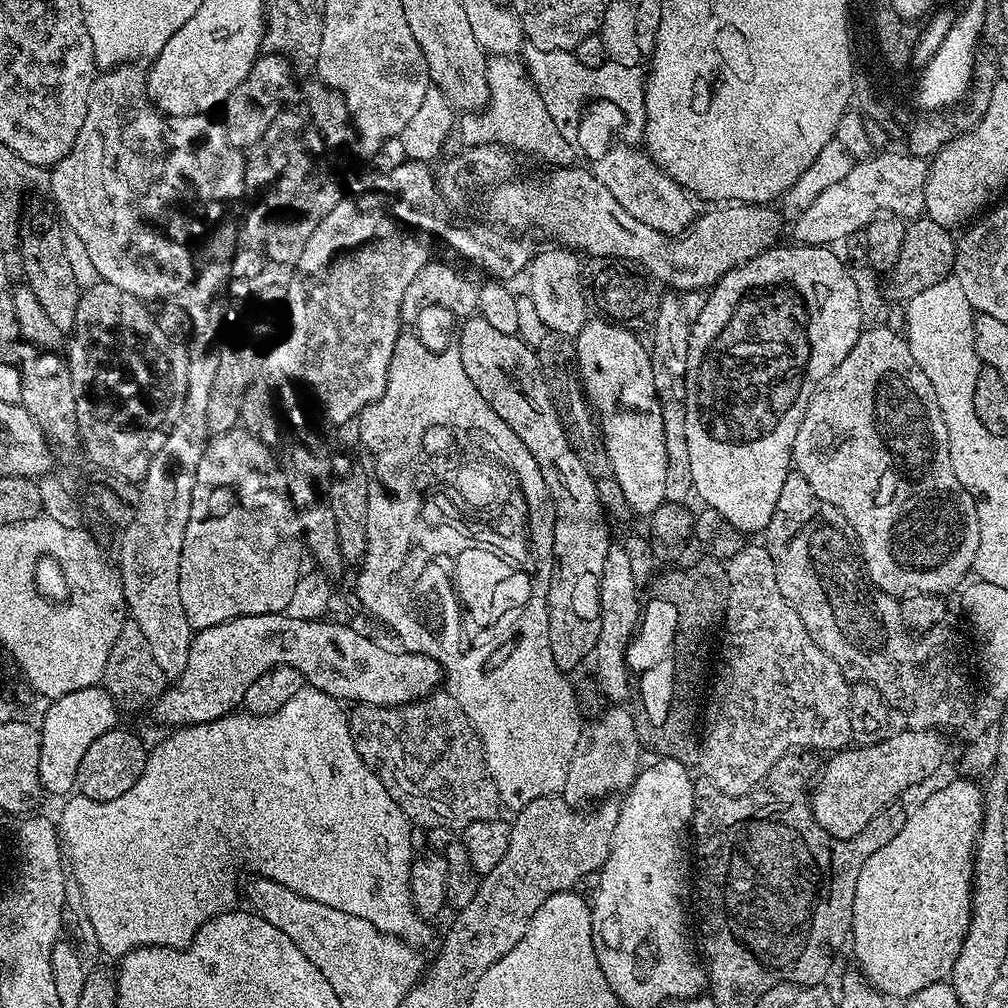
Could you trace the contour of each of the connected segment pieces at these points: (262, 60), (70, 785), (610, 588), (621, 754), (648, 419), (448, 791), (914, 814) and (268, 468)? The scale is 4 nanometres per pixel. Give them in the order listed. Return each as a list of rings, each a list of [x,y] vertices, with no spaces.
[[[261,54],[257,56],[250,74],[227,96],[222,105],[222,123],[228,141],[235,148],[247,150],[266,134],[266,129],[270,127],[270,122],[278,118],[278,114],[287,101],[294,95],[294,73],[292,65],[283,56],[273,56],[271,54]]]
[[[100,686],[74,690],[51,701],[47,706],[49,708],[44,716],[44,724],[39,725],[42,738],[38,762],[40,787],[45,793],[53,792],[54,795],[64,798],[76,787],[78,762],[82,762],[82,754],[90,750],[90,742],[94,742],[94,738],[102,738],[102,734],[117,727],[118,709],[111,694]]]
[[[613,543],[606,554],[600,579],[600,629],[594,653],[596,680],[609,696],[609,701],[624,702],[634,692],[634,676],[628,667],[628,647],[636,635],[642,611],[642,594],[636,589],[636,572],[632,569],[632,556],[622,545]]]
[[[608,706],[604,713],[597,718],[592,724],[592,729],[587,729],[586,739],[577,747],[576,753],[572,755],[572,761],[568,767],[566,774],[566,782],[564,783],[563,798],[567,804],[572,807],[581,807],[582,803],[588,800],[596,800],[592,802],[600,802],[611,792],[627,793],[628,789],[634,783],[637,773],[642,768],[640,762],[640,740],[642,744],[642,736],[636,733],[636,720],[630,713],[624,709],[624,706]]]
[[[589,318],[585,320],[582,330],[574,337],[576,342],[576,367],[580,370],[580,382],[584,385],[584,395],[594,409],[595,419],[600,420],[600,432],[604,435],[604,452],[608,455],[608,464],[612,467],[611,479],[622,486],[622,494],[626,494],[626,502],[630,502],[633,513],[637,517],[648,518],[652,512],[658,510],[666,502],[666,438],[662,434],[662,410],[658,402],[658,394],[654,390],[654,370],[652,369],[652,357],[649,349],[639,340],[637,333],[630,328],[623,328],[617,324],[611,324],[603,318]]]
[[[437,690],[424,700],[397,708],[356,704],[353,709],[348,712],[348,725],[350,738],[354,738],[354,750],[358,750],[362,762],[380,778],[390,798],[398,802],[413,825],[462,830],[479,820],[493,819],[499,813],[496,811],[501,811],[500,795],[488,773],[480,735],[447,690]]]
[[[960,778],[964,780],[952,780],[945,788],[932,792],[916,809],[912,808],[906,818],[906,824],[882,850],[874,850],[870,858],[862,866],[862,874],[858,874],[858,886],[854,890],[854,906],[852,907],[852,930],[850,933],[850,948],[856,951],[856,960],[859,971],[865,980],[885,997],[900,996],[907,998],[918,994],[918,990],[926,990],[926,986],[934,986],[947,981],[952,974],[952,967],[962,950],[962,942],[966,930],[970,926],[970,914],[972,913],[972,855],[976,849],[976,839],[980,833],[980,823],[984,817],[984,793],[981,785],[975,784],[975,779]]]
[[[233,430],[211,437],[198,462],[190,522],[186,522],[186,538],[182,538],[180,567],[182,610],[186,610],[193,629],[218,626],[239,616],[282,612],[294,595],[294,586],[302,575],[300,555],[305,555],[306,545],[281,461],[277,457],[275,460],[272,452],[269,445],[260,444],[248,432]]]

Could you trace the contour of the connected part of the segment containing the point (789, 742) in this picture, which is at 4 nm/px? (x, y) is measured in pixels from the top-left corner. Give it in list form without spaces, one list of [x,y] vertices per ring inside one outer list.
[[[745,543],[744,548],[738,550],[738,554],[734,554],[734,558],[730,558],[726,562],[728,601],[724,613],[725,623],[722,628],[722,636],[724,632],[724,649],[720,652],[720,669],[714,672],[716,681],[713,684],[711,681],[710,691],[707,693],[706,703],[702,708],[702,739],[698,768],[699,771],[704,771],[705,777],[703,776],[703,779],[711,787],[720,791],[723,796],[744,796],[746,793],[754,791],[766,778],[770,766],[774,766],[774,762],[778,762],[778,758],[800,750],[796,748],[843,750],[852,744],[852,735],[850,734],[850,694],[852,690],[850,681],[844,675],[843,670],[836,665],[834,658],[827,656],[814,642],[812,633],[806,630],[806,626],[802,626],[802,618],[798,618],[798,610],[794,610],[794,606],[790,606],[790,602],[786,602],[786,598],[782,598],[782,590],[778,590],[778,569],[776,569],[775,562],[772,561],[771,554],[773,555],[773,553],[763,543],[760,544]]]

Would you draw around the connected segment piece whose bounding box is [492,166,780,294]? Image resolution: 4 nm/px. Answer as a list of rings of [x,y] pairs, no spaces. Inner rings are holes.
[[[553,167],[549,176],[543,180],[536,176],[533,180],[516,180],[509,178],[492,192],[492,212],[497,216],[505,229],[524,230],[520,228],[537,228],[549,236],[549,241],[563,246],[569,250],[575,250],[585,257],[601,256],[602,258],[614,258],[615,260],[627,260],[629,264],[645,271],[653,281],[661,285],[669,284],[677,293],[702,292],[711,290],[722,277],[730,270],[734,270],[739,264],[745,264],[758,254],[767,252],[777,243],[776,235],[780,232],[780,216],[771,212],[771,207],[759,204],[729,203],[727,206],[716,206],[713,212],[701,211],[697,215],[692,227],[683,236],[667,236],[650,226],[646,222],[638,222],[638,218],[632,217],[627,210],[598,182],[598,178],[587,167]]]

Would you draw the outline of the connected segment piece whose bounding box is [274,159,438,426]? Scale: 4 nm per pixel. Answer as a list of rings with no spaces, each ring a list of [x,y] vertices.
[[[407,159],[402,166],[398,166],[398,170],[394,170],[394,178],[390,182],[390,186],[384,189],[383,192],[364,192],[360,194],[357,200],[351,200],[351,198],[340,200],[338,206],[334,206],[334,210],[330,210],[330,214],[326,214],[326,218],[322,218],[322,222],[314,230],[314,234],[310,234],[310,238],[302,250],[302,258],[298,258],[294,278],[290,278],[288,296],[284,299],[282,305],[282,331],[274,344],[276,364],[280,367],[279,375],[283,379],[291,380],[296,385],[302,393],[303,399],[309,405],[312,403],[316,407],[317,414],[329,426],[357,419],[360,411],[363,408],[370,407],[378,398],[382,398],[382,394],[386,390],[386,382],[390,374],[390,358],[394,354],[396,340],[402,334],[402,321],[400,318],[402,294],[406,294],[406,286],[410,286],[410,282],[414,282],[418,270],[422,270],[422,266],[426,266],[430,259],[428,251],[432,248],[432,219],[436,216],[438,180],[434,172],[431,172],[428,168],[431,167],[425,161]]]

